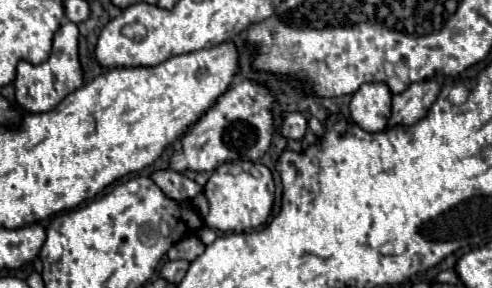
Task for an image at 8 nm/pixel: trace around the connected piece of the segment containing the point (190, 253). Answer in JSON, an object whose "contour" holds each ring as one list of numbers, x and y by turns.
{"contour":[[189,236,177,244,173,244,167,252,167,258,169,260,179,260,179,258,185,258,185,260,195,260,201,252,205,250,205,246,195,238,195,236]]}

